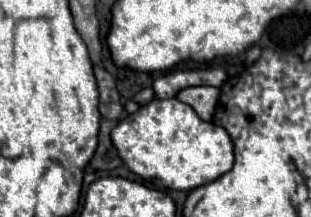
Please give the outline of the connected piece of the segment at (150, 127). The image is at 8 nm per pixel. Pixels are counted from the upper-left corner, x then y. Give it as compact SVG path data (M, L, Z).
M155 98L125 116L111 132L111 140L131 172L157 188L193 190L233 168L233 142L225 128L213 126L177 98Z

